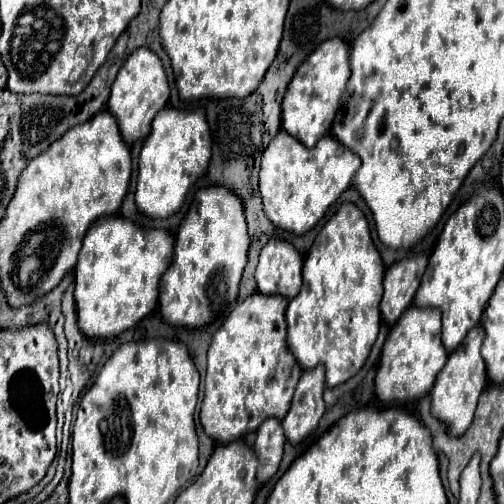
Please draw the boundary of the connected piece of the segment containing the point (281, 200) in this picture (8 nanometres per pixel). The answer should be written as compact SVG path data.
M280 130L262 156L260 196L264 212L274 226L292 234L306 234L350 186L358 168L360 158L334 136L324 136L314 148L306 148L294 136Z

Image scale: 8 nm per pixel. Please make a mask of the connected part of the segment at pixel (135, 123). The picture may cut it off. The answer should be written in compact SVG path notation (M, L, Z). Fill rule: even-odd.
M138 48L136 52L132 52L124 66L118 70L108 98L108 112L118 120L120 136L126 144L134 144L136 140L144 140L148 136L152 120L166 106L168 96L170 88L160 58L148 48Z

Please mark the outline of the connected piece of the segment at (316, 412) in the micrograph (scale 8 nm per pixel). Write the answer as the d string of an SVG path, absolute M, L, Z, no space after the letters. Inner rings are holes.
M316 366L302 372L292 398L292 408L282 420L284 436L292 446L298 446L312 430L316 430L324 414L324 388L324 366Z

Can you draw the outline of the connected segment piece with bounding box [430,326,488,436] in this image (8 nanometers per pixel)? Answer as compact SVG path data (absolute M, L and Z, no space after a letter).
M480 326L472 328L468 332L468 336L462 340L460 348L456 348L456 352L452 352L448 356L448 362L442 368L442 372L436 376L434 388L430 392L430 396L432 396L432 416L436 416L444 424L444 428L450 436L462 436L468 430L468 426L472 424L472 418L474 418L478 398L480 398L484 386L488 384L484 358L480 354L482 340L484 340L484 330Z

